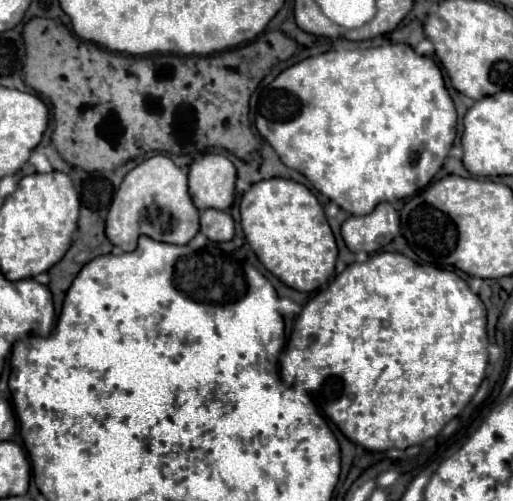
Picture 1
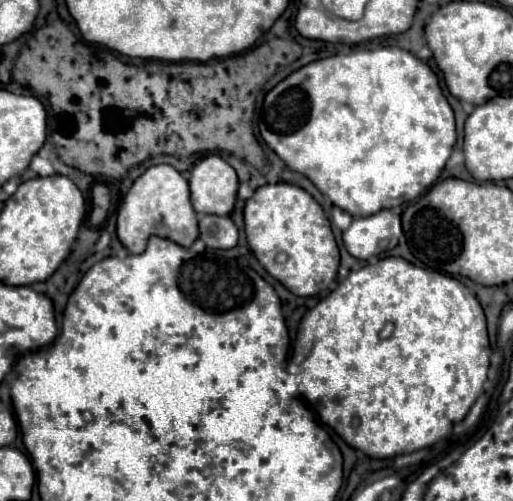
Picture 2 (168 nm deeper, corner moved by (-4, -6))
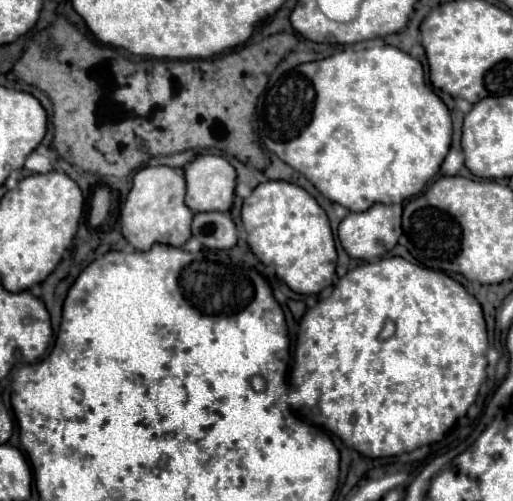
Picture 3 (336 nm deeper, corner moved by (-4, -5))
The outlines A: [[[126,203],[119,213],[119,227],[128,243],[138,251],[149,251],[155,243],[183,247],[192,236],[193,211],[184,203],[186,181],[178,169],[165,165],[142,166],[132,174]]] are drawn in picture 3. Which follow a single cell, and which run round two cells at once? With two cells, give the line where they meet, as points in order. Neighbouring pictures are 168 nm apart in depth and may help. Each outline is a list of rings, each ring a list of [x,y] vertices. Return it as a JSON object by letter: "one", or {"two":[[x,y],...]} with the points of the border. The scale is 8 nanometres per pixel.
{"A":"one"}

